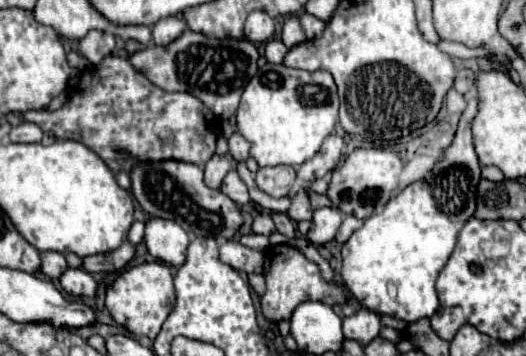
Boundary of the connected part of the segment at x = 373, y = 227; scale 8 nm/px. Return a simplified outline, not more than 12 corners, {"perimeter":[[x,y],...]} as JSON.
{"perimeter":[[472,96],[454,140],[342,246],[342,282],[404,322],[476,212]]}

